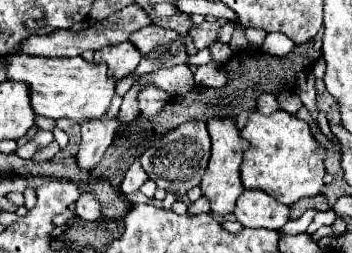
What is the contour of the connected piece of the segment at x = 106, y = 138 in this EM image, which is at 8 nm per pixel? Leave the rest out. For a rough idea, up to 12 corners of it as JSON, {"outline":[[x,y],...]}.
{"outline":[[92,119],[82,125],[76,155],[80,169],[92,171],[122,123]]}

